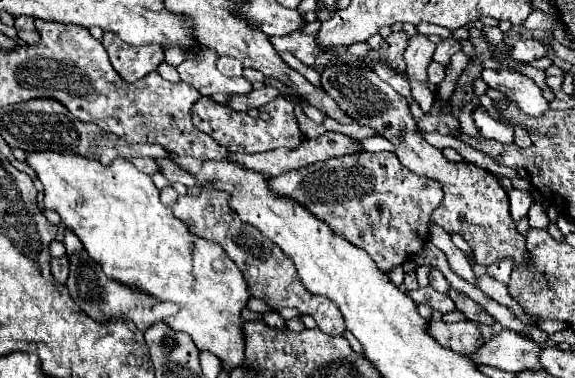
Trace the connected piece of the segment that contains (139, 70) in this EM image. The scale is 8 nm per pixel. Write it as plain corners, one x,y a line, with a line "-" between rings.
104,33
102,45
110,55
112,67
126,83
134,83
144,75
156,71
158,65
164,61
162,45
136,47
136,45
122,43
114,33

